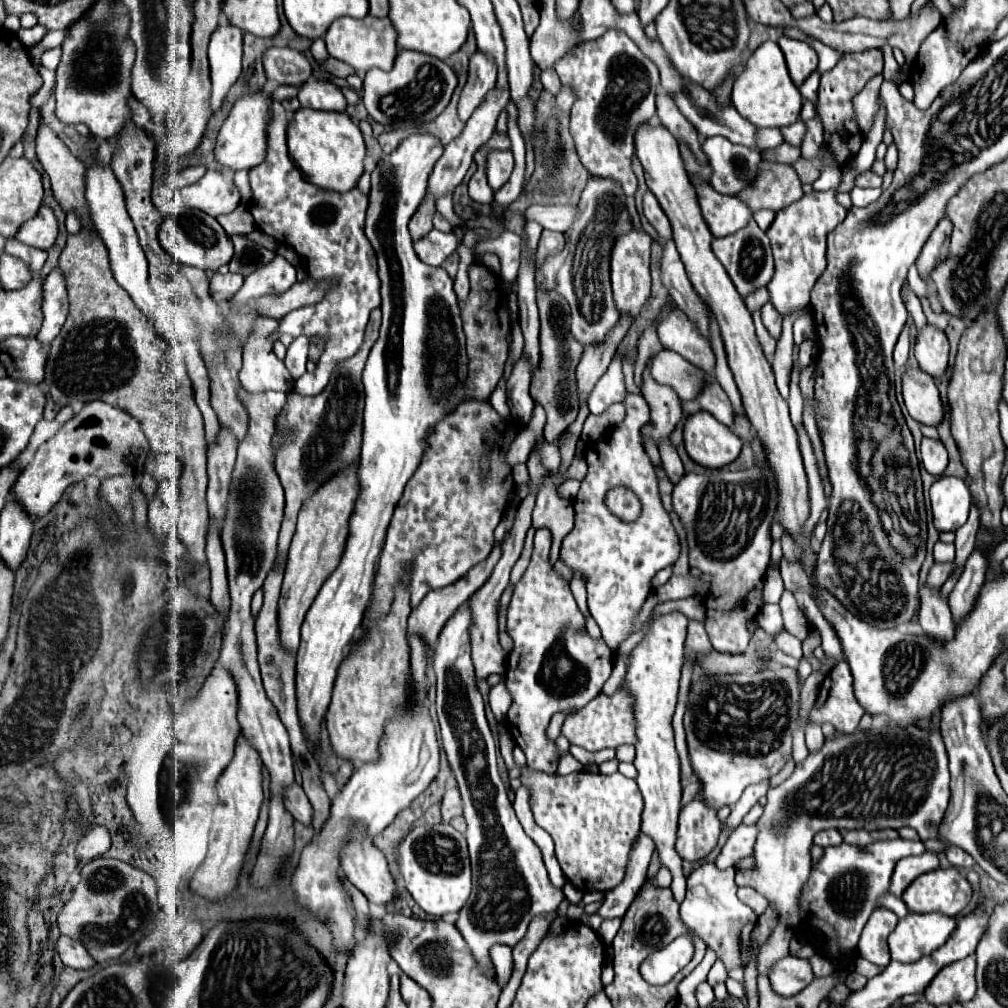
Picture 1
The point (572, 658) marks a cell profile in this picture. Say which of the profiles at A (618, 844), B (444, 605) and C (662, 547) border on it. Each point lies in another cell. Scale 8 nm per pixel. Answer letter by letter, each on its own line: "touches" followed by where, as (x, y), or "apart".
A: touches (538, 772)
B: apart
C: touches (607, 645)

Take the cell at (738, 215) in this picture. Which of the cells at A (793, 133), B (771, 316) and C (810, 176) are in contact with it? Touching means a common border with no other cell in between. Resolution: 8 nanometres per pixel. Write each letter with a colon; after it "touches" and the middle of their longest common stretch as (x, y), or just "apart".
A: apart
B: apart
C: apart

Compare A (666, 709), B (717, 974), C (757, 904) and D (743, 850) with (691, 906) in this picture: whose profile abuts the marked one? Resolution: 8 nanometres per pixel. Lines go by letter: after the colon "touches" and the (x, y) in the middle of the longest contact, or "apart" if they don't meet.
A: touches (685, 889)
B: touches (723, 962)
C: touches (746, 903)
D: touches (722, 869)

